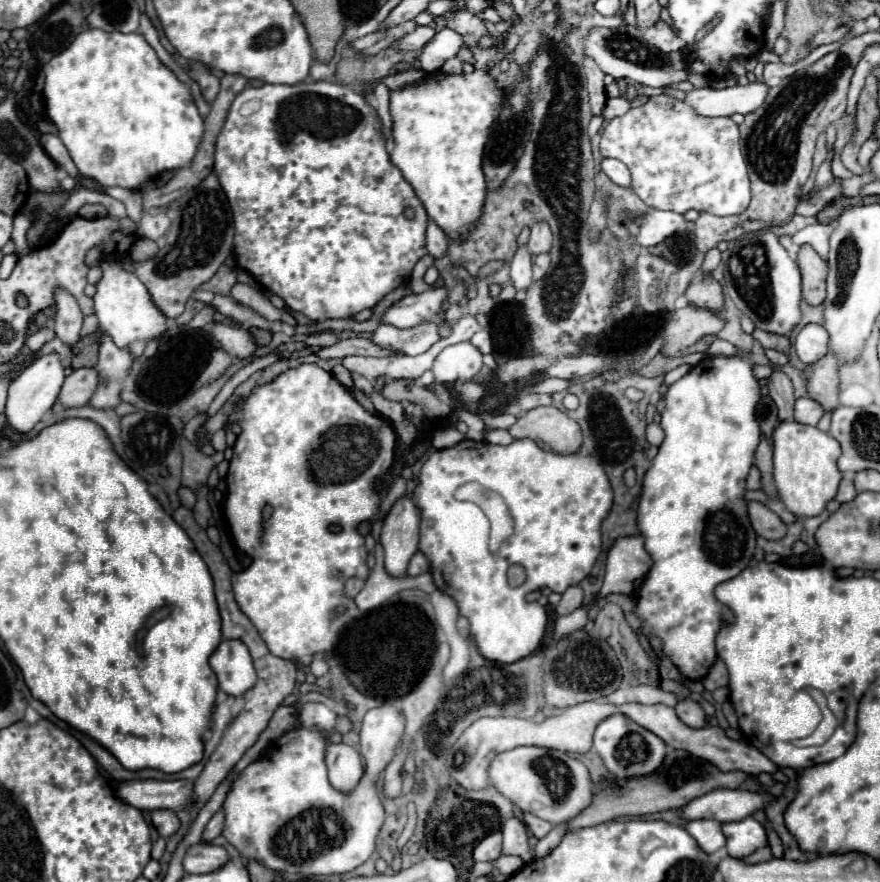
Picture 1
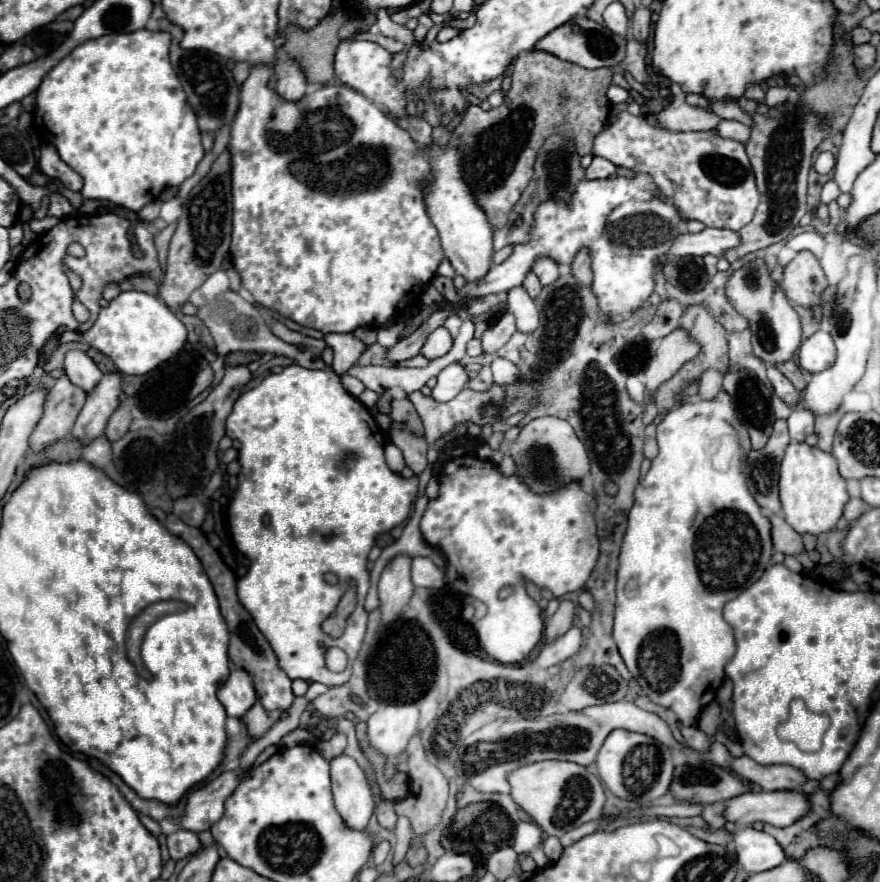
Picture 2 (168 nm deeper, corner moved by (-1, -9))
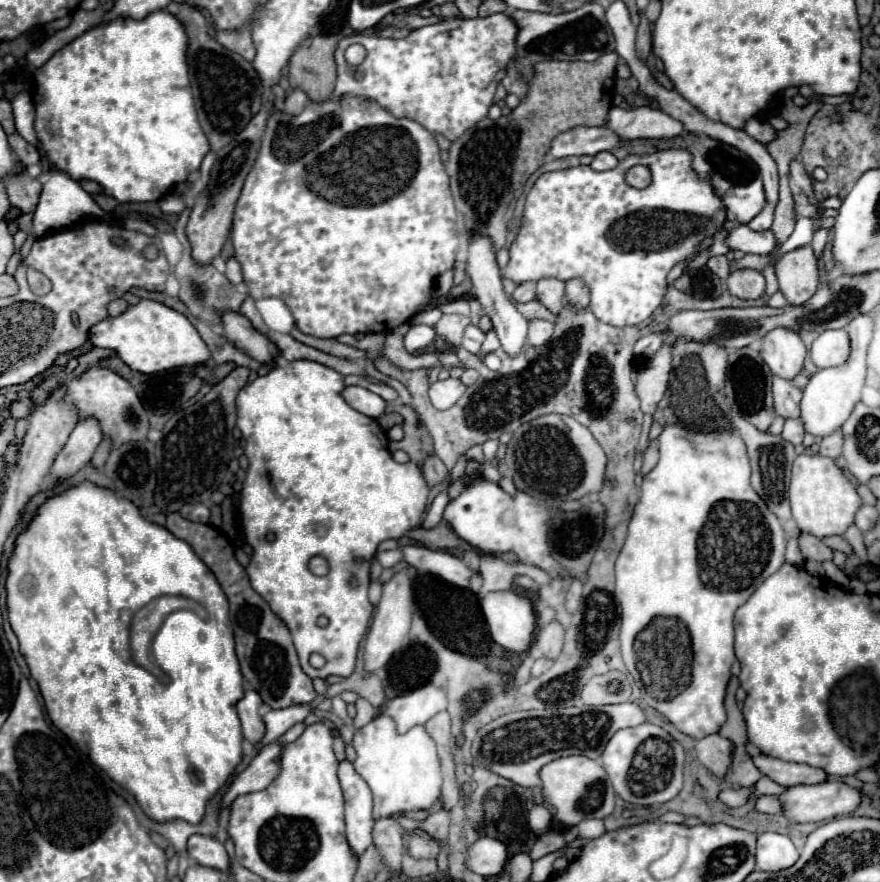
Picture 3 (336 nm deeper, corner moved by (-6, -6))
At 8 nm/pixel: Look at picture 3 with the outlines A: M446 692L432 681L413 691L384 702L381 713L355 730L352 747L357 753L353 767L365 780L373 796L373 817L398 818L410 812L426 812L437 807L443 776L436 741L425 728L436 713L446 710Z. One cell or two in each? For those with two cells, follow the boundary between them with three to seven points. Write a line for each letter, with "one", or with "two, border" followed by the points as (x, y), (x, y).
A: two, border (381, 713), (387, 714), (394, 721), (399, 732), (404, 732), (418, 723), (424, 724)

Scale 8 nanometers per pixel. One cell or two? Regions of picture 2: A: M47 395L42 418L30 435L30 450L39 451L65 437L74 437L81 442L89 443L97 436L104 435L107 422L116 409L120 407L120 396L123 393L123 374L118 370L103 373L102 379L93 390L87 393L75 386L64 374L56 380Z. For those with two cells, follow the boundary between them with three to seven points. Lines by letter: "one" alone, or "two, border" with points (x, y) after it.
A: two, border (87, 393), (83, 406), (73, 423), (70, 435)

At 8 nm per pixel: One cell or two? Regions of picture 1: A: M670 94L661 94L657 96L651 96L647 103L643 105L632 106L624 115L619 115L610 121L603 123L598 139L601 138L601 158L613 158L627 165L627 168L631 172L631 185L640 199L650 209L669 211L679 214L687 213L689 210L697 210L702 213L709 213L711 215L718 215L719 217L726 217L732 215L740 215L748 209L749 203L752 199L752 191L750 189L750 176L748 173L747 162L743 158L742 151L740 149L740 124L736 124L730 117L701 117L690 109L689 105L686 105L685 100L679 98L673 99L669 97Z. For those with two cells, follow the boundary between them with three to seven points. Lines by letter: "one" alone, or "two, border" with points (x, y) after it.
A: one

